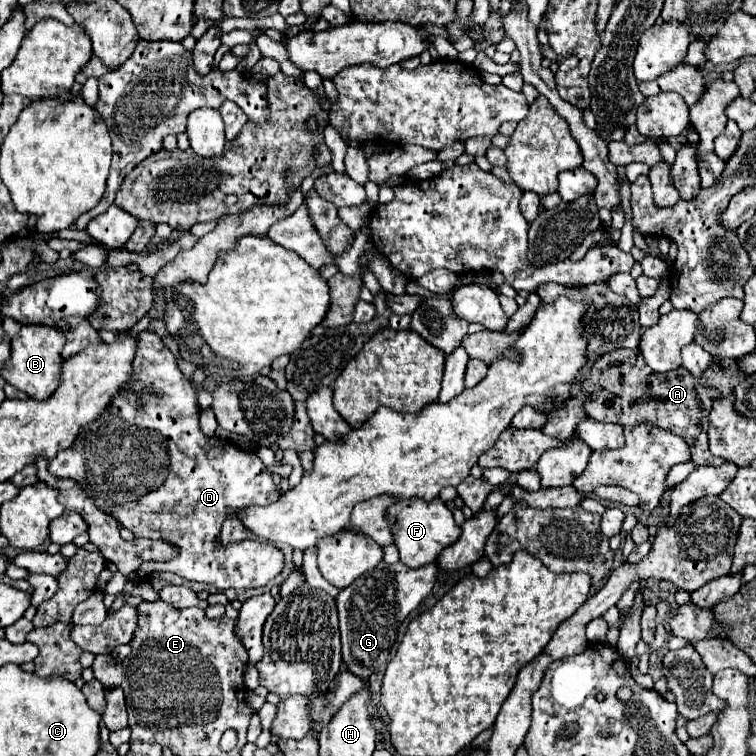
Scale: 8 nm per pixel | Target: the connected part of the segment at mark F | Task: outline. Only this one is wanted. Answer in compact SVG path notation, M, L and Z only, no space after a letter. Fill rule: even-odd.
M436 497L432 501L424 499L402 499L388 511L388 521L392 523L396 545L400 549L400 561L410 569L434 563L442 549L450 547L460 537L460 527L454 523L452 511Z

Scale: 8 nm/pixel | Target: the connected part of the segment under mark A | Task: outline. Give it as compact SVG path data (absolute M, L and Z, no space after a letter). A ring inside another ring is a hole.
M616 349L594 363L590 377L584 379L580 387L582 391L592 393L592 399L584 407L590 419L618 425L646 423L666 429L688 443L696 465L722 465L724 461L712 457L708 451L708 415L712 403L720 397L728 397L744 377L746 373L734 359L714 357L702 377L694 377L686 367L656 373L646 365L640 349Z

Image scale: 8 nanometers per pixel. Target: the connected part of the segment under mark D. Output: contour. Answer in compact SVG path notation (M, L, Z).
M142 331L138 335L138 349L136 349L136 357L134 357L134 373L132 373L132 379L128 381L128 393L124 393L122 397L116 397L114 399L114 405L110 405L110 409L106 409L106 413L102 413L102 417L98 421L94 421L94 425L88 425L86 429L82 429L82 433L78 435L78 441L74 441L74 445L62 453L58 453L48 469L54 477L74 477L78 483L82 483L82 489L86 489L86 493L90 493L90 497L94 497L94 503L98 507L102 507L102 511L110 513L118 523L122 523L122 527L126 527L128 531L134 533L134 537L146 537L146 539L160 539L160 541L168 541L170 545L174 545L176 549L180 549L180 555L174 557L174 559L168 559L168 561L162 561L162 563L156 563L156 561L148 561L148 563L142 563L140 565L140 573L146 573L150 575L152 571L168 571L168 573L176 573L184 579L190 579L190 581L202 581L202 583L210 583L218 589L252 589L252 587L264 587L268 581L272 581L284 567L284 555L278 547L270 545L270 543L260 543L260 541L254 541L254 539L246 539L246 541L240 541L240 543L220 543L218 537L220 537L220 529L222 529L222 523L224 519L234 513L236 509L242 509L242 507L260 507L260 505L270 505L274 503L278 497L280 497L280 489L274 485L272 481L272 475L266 471L264 463L258 459L256 453L250 453L250 451L244 451L240 447L236 447L232 441L228 439L218 439L218 437L206 437L202 431L200 431L200 425L198 425L198 415L200 415L200 407L198 407L198 397L196 397L196 389L186 381L186 377L182 375L182 371L178 369L176 365L176 359L174 355L170 353L170 349L162 343L162 339L150 331Z

